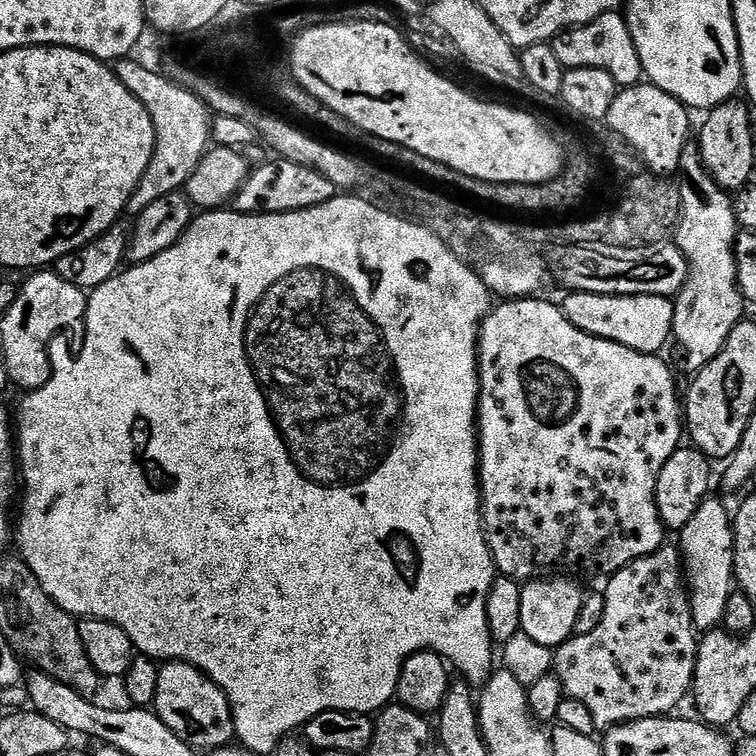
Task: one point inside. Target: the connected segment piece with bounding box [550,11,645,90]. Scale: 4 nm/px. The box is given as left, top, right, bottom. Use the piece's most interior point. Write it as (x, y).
(605, 44)

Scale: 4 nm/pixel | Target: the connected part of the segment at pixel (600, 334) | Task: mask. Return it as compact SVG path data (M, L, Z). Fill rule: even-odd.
M569 291L562 303L564 316L594 338L618 342L635 352L663 353L668 340L673 339L675 303L667 296L603 296L589 292Z

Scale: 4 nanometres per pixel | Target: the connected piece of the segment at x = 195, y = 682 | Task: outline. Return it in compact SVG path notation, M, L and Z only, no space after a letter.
M168 662L160 668L154 711L182 742L197 750L226 748L233 743L236 727L226 694L194 666Z

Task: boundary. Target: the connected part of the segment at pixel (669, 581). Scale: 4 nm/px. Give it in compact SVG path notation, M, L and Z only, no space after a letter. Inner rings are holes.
M661 546L657 552L649 556L638 558L630 562L622 570L618 570L607 581L608 588L603 589L606 610L602 614L602 622L598 622L597 628L590 630L590 634L581 636L573 635L572 639L567 640L565 644L560 645L554 652L554 675L560 680L560 685L564 688L564 695L567 699L582 702L586 710L594 718L597 729L607 730L616 727L617 724L629 724L631 720L645 720L655 716L668 716L692 691L692 679L696 669L696 654L698 651L698 629L692 621L692 602L690 593L686 587L684 573L682 571L682 561L679 551L675 547Z

